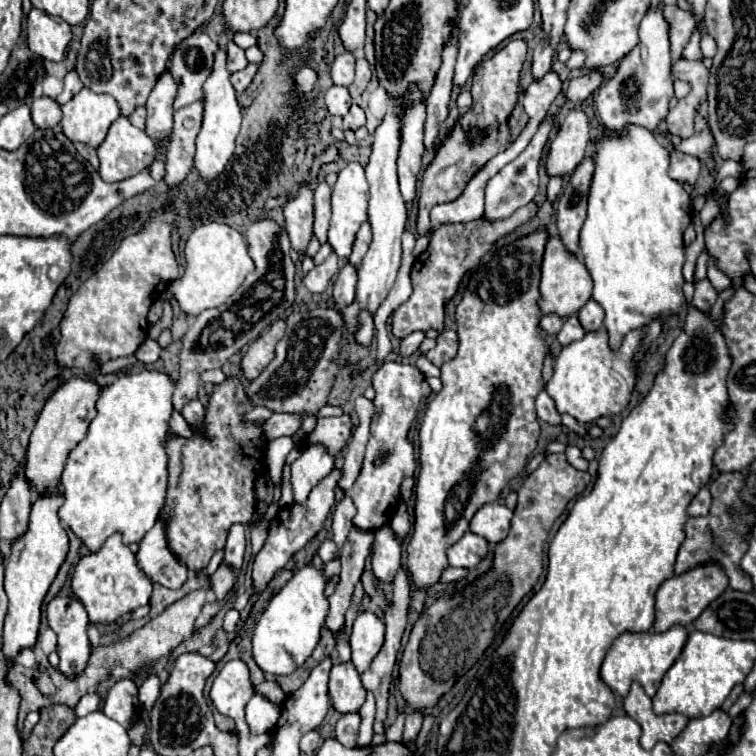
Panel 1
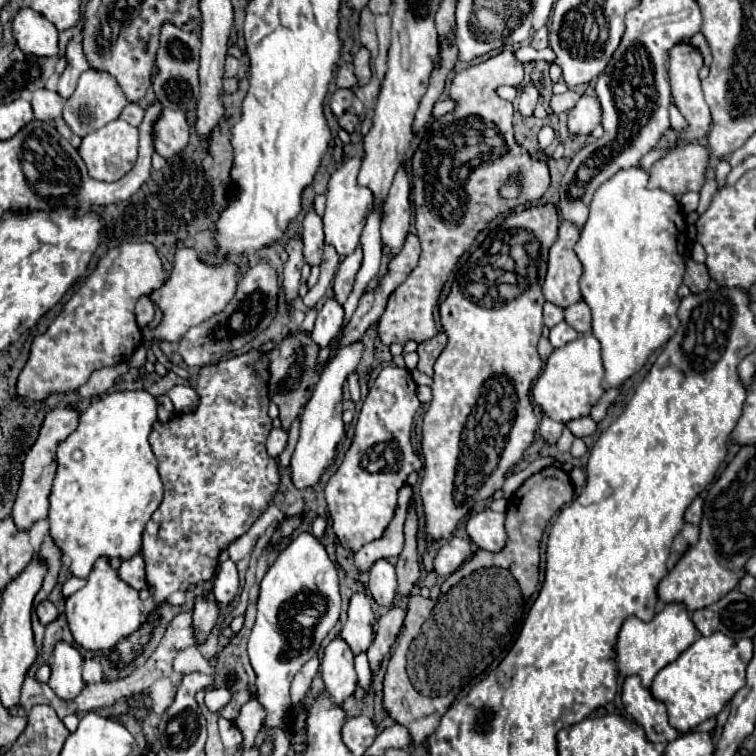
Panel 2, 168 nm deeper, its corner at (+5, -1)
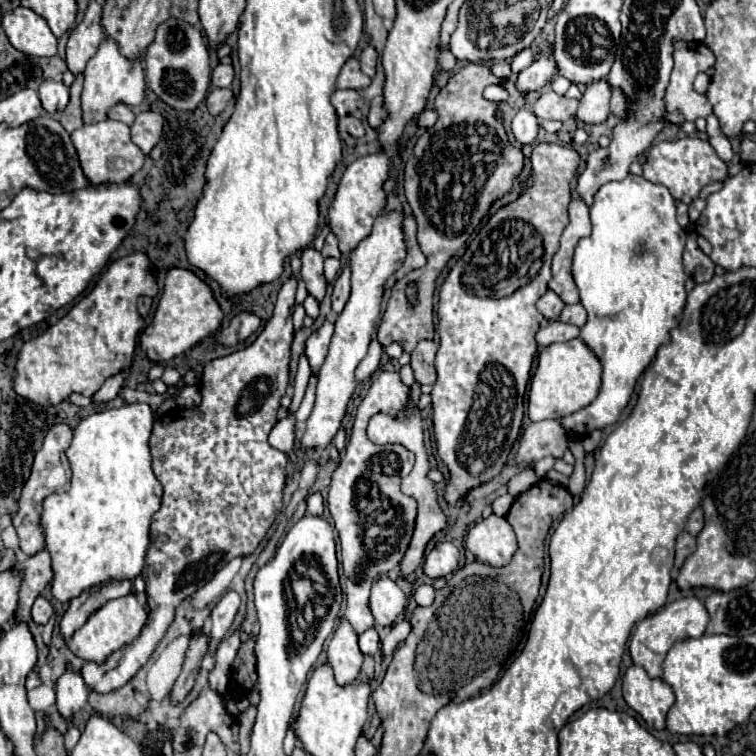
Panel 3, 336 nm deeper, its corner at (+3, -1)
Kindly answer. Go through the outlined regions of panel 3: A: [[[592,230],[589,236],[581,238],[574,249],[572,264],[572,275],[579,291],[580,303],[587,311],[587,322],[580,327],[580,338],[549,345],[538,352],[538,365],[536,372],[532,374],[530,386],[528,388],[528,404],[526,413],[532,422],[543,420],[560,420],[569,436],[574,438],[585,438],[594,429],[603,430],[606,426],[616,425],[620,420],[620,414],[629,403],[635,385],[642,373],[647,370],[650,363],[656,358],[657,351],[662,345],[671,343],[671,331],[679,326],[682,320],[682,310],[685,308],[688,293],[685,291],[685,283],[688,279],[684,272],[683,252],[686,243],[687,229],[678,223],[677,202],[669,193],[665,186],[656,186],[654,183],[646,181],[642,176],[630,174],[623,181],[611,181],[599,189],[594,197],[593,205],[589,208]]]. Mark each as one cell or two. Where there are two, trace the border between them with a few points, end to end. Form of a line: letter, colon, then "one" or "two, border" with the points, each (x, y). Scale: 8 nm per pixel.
A: two, border (580, 337), (602, 366), (600, 388), (588, 404), (560, 420)

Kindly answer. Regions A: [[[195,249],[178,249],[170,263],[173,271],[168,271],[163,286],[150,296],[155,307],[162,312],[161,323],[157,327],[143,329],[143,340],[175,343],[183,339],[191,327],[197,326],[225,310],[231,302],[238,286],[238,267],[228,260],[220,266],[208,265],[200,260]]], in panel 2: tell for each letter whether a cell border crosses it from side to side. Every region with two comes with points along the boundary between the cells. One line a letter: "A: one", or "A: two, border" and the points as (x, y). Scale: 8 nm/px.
A: one

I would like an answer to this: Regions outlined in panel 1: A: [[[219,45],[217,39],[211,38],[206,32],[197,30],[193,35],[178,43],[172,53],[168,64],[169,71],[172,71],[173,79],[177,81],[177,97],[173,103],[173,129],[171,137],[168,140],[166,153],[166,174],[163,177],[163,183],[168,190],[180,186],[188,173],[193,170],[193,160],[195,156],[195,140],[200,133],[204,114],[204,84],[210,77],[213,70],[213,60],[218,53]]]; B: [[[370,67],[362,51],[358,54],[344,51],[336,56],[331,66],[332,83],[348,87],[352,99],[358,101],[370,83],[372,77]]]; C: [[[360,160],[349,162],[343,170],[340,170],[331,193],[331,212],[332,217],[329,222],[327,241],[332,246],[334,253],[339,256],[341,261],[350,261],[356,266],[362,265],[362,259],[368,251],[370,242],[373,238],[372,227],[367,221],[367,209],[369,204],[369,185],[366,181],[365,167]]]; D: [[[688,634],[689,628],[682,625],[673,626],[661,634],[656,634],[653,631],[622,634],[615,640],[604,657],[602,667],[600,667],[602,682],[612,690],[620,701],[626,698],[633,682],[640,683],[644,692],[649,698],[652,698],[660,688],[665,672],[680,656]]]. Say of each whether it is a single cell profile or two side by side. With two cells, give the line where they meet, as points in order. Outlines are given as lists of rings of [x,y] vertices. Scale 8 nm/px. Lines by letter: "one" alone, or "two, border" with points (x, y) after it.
A: two, border (202, 100), (199, 99), (189, 103), (175, 111)
B: two, border (356, 54), (354, 57), (354, 77), (346, 86)
C: two, border (366, 221), (355, 233), (347, 259)
D: one

